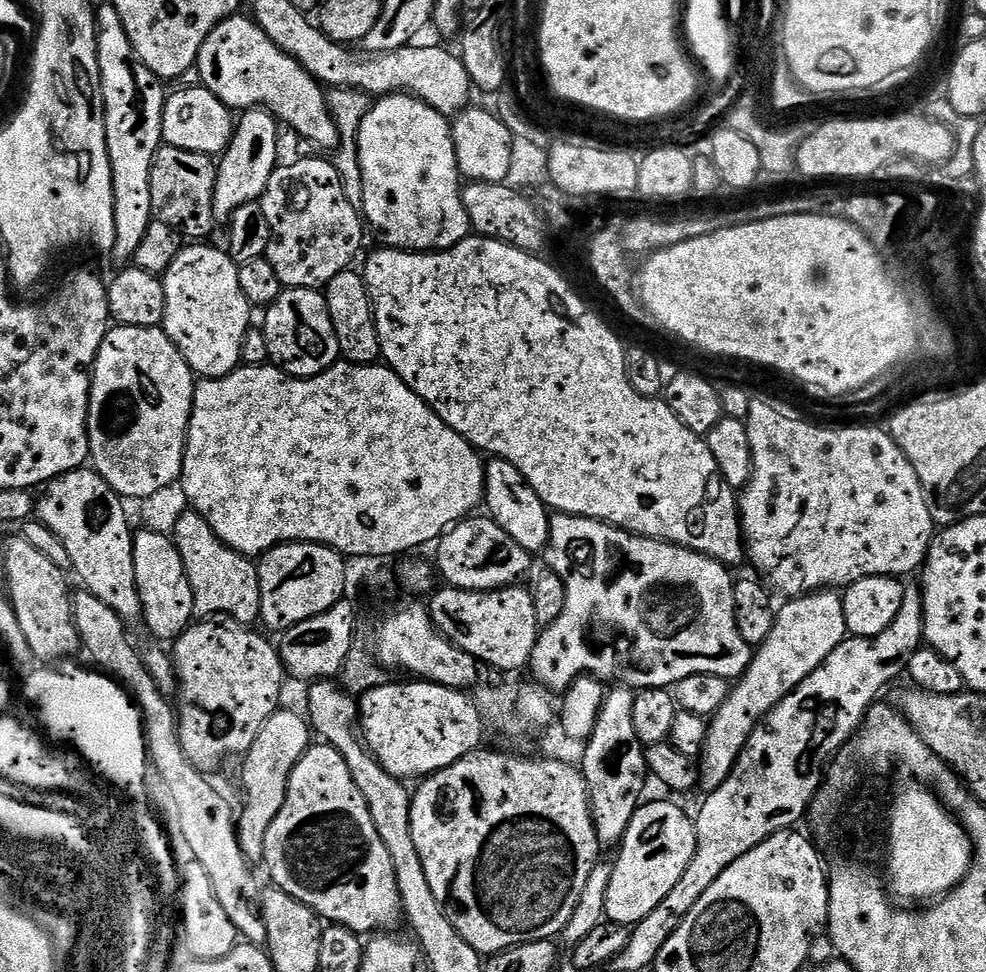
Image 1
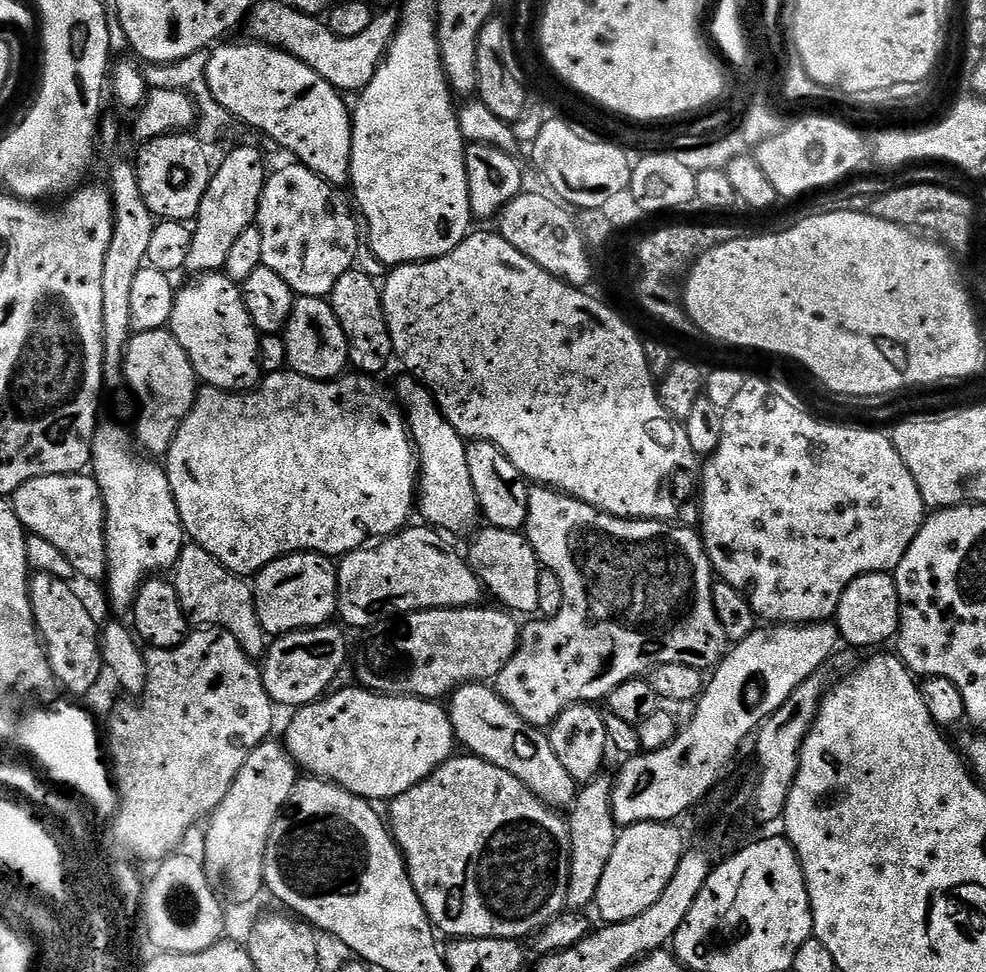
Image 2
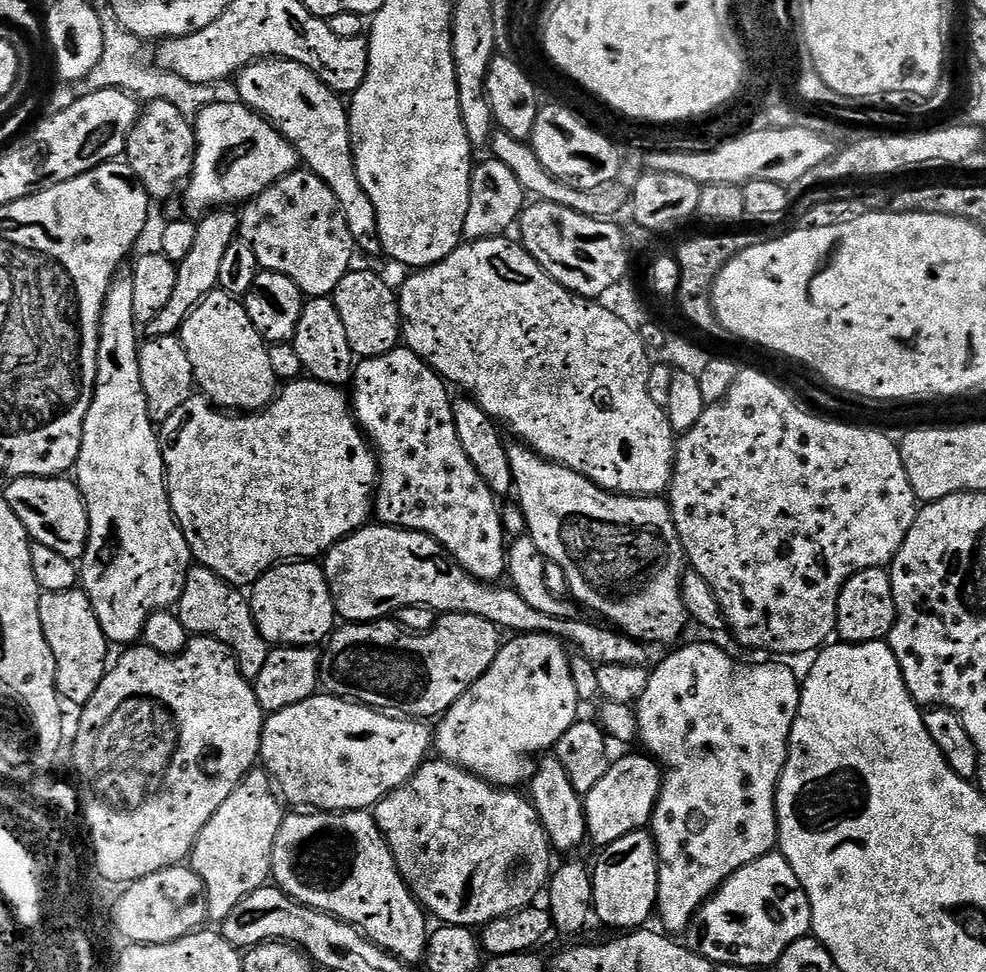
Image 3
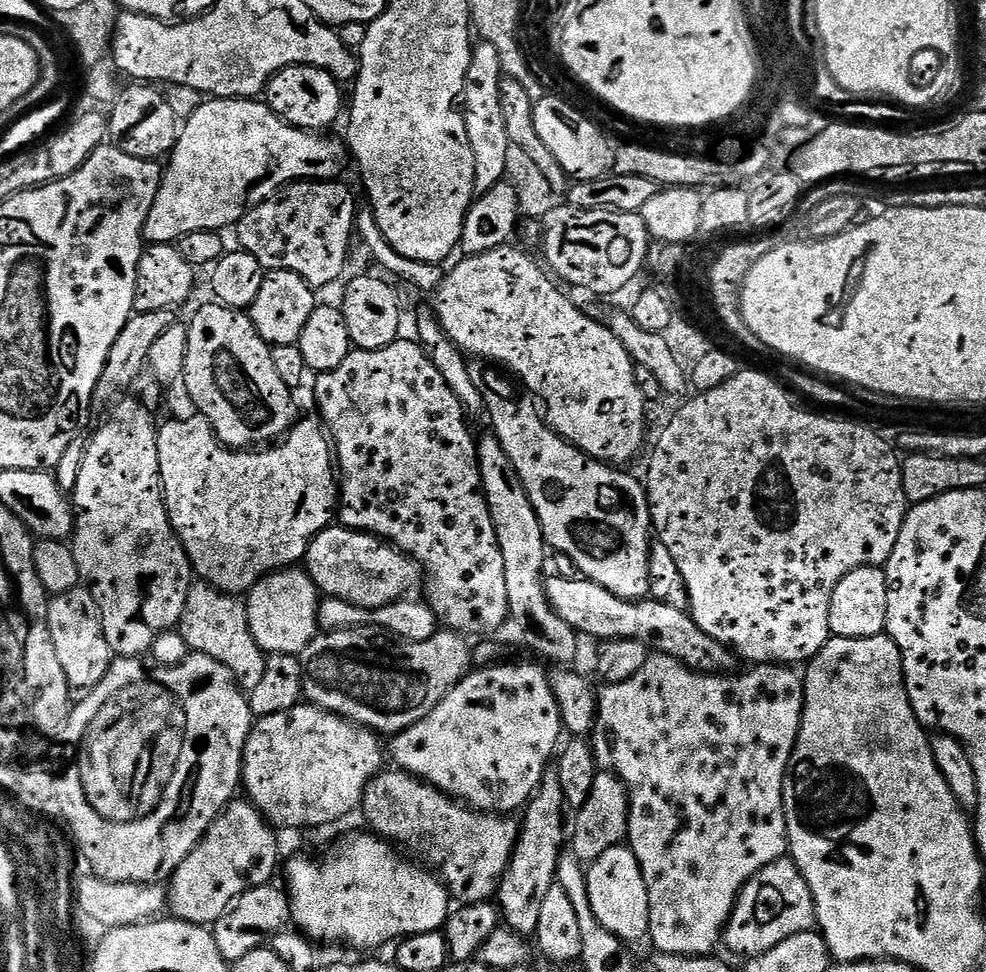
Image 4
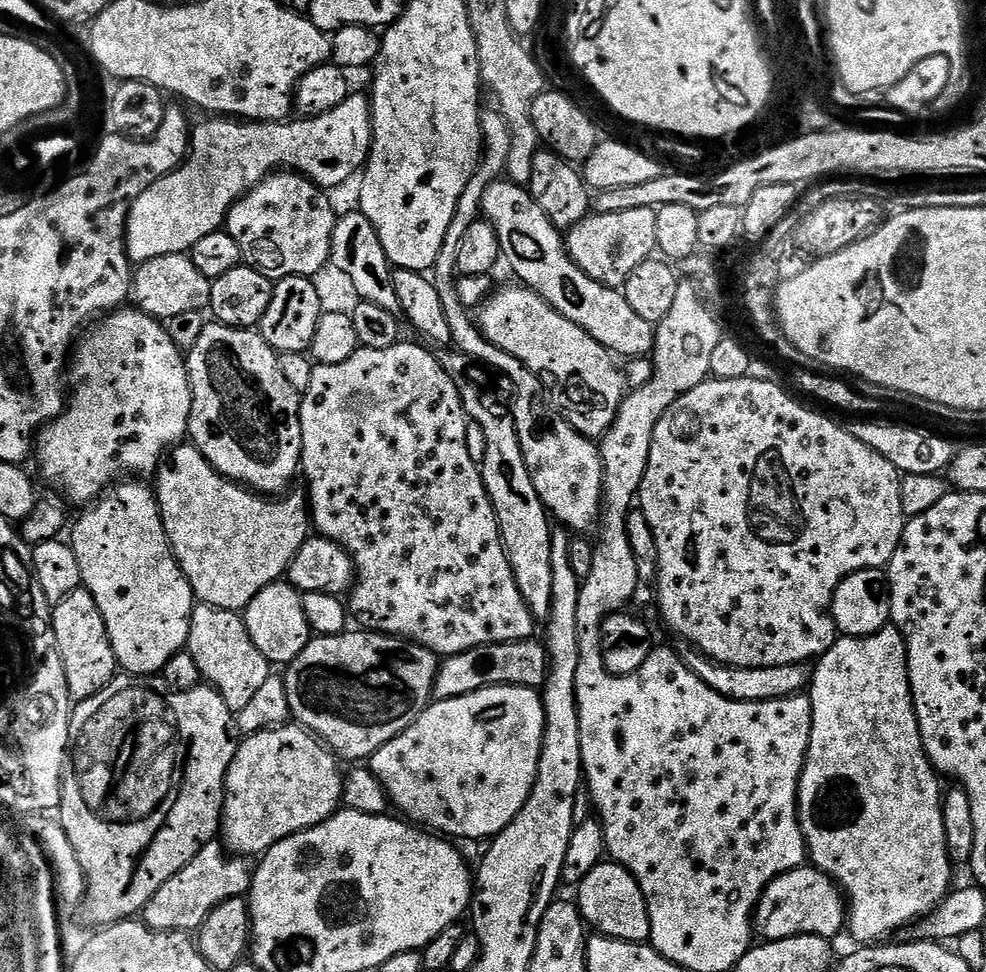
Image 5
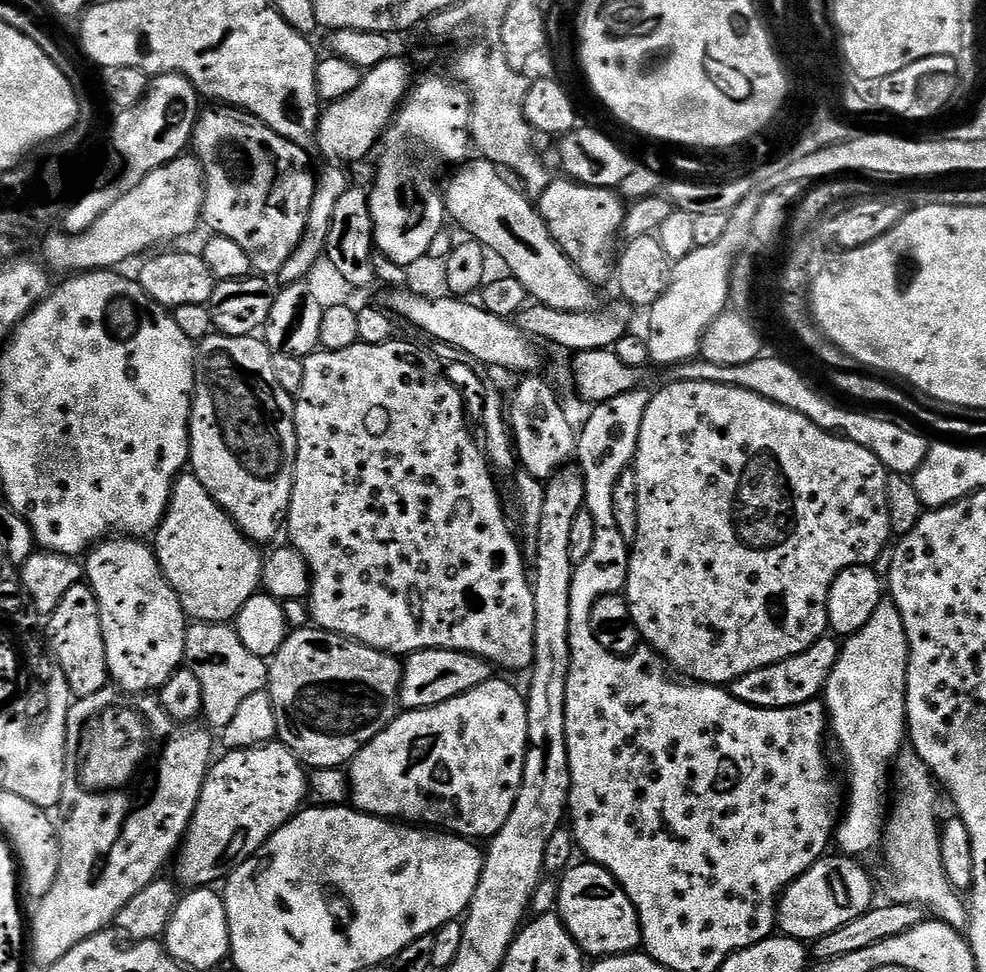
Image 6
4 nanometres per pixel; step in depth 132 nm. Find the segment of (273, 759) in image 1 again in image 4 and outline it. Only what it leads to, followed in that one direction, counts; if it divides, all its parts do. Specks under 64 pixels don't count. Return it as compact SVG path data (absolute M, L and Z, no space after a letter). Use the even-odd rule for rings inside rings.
M241 798L233 799L232 803L220 813L220 817L208 827L208 833L201 838L196 851L191 852L190 855L188 855L187 858L177 866L176 871L172 873L170 877L170 912L175 919L185 920L191 924L203 924L205 926L215 925L216 920L218 918L222 918L225 912L235 905L237 898L243 892L247 892L249 888L256 888L260 884L269 883L269 881L273 879L272 875L276 872L276 863L280 860L280 844L276 841L276 835L278 835L277 829L273 827L273 825L269 824L268 819L266 819L263 814L257 810L256 805L252 803L251 799L240 799Z

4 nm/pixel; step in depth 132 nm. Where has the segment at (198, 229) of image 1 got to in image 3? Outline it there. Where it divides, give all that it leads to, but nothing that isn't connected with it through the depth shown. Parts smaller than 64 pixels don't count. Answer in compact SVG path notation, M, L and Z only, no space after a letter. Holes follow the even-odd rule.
M149 100L143 105L142 115L137 120L134 130L128 136L128 147L126 149L126 163L129 164L140 181L144 184L144 189L153 201L160 202L167 196L172 196L176 192L176 184L183 185L192 175L194 158L196 157L196 130L191 119L183 116L176 106L165 100Z

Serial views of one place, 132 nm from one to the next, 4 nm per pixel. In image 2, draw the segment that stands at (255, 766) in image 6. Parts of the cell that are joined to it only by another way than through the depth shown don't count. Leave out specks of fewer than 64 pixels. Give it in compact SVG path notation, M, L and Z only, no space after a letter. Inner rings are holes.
M351 687L341 692L333 691L291 713L292 721L282 735L282 743L297 765L308 771L305 773L309 777L329 780L369 802L390 802L398 794L425 780L453 755L452 744L457 743L457 738L449 709L443 703L417 696L383 696L381 692L369 692L367 688Z

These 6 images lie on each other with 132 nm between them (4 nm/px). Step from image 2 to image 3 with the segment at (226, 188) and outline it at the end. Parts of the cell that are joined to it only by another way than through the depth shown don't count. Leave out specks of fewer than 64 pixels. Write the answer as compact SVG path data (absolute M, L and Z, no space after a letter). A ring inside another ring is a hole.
M212 210L204 218L204 221L199 221L196 224L194 246L190 249L190 254L186 254L186 258L182 258L177 263L174 294L170 297L170 302L166 306L166 310L162 310L162 314L158 314L158 318L154 318L154 322L150 322L146 326L146 332L149 332L147 334L149 337L177 335L189 314L211 292L217 291L220 283L218 274L222 271L222 258L226 255L226 249L238 238L240 218L232 210Z

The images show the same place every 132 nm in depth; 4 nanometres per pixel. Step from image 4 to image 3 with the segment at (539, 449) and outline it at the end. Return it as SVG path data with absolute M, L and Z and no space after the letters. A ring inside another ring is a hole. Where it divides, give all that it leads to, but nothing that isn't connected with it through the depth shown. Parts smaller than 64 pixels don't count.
M512 442L508 444L508 457L510 458L510 470L512 471L512 483L514 485L514 496L517 496L518 507L524 514L527 535L532 537L532 541L538 546L541 557L544 560L553 560L562 566L562 570L568 579L568 590L571 599L577 605L585 604L592 612L597 612L600 616L608 616L607 623L613 629L619 630L626 636L631 636L638 641L654 644L675 645L680 635L684 632L684 627L690 624L688 608L684 605L684 574L686 571L686 557L684 547L680 541L680 535L676 529L676 523L672 517L672 509L667 499L660 496L621 496L619 492L608 492L605 488L599 488L592 480L588 480L582 474L570 470L561 464L555 464L552 460L539 456L532 448L523 442Z

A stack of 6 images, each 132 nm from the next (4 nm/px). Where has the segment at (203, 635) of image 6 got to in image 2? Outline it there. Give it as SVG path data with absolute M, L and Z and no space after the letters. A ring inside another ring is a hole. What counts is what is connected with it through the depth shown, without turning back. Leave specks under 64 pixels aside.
M188 542L176 563L174 583L178 602L189 625L221 628L234 634L234 638L238 638L238 646L242 646L242 650L253 658L263 657L267 653L270 637L264 631L262 622L258 622L256 594L245 577L235 576L226 570L226 566L222 566L222 562L218 562L218 558L206 554L202 546Z

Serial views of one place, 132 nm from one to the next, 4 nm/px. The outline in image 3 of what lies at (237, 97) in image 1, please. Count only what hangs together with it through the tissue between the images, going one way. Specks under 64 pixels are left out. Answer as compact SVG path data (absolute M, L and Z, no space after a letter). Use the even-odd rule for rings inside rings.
M269 58L258 60L248 68L243 68L235 77L239 103L264 117L296 147L296 151L306 161L307 167L334 190L340 203L346 226L350 226L352 241L362 253L380 256L380 235L378 234L378 214L374 202L370 202L368 191L356 173L356 155L352 152L352 128L348 124L348 108L339 95L320 81L311 72L293 60Z

